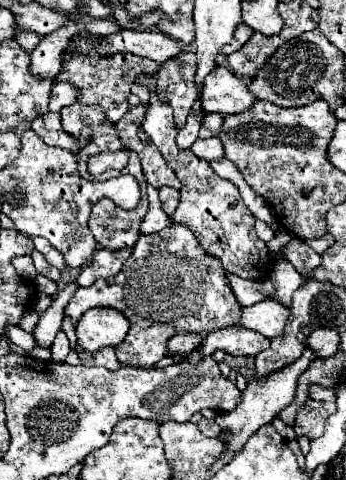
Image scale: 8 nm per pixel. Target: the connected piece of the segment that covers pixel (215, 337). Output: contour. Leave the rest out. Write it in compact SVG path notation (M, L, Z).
M224 328L224 330L216 330L210 332L208 338L202 340L198 352L204 356L210 356L216 350L222 350L230 356L256 356L258 352L266 350L270 346L270 340L250 332L246 328Z

